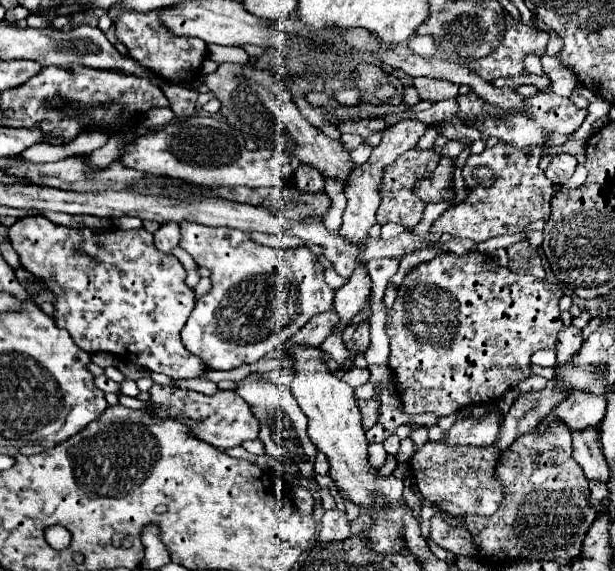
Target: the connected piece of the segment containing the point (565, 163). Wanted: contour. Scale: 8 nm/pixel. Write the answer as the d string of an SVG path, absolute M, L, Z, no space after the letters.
M559 153L553 157L551 165L545 169L545 175L553 181L553 183L563 183L567 181L567 177L571 173L575 173L575 167L577 167L577 161L573 155L567 155L567 153Z

